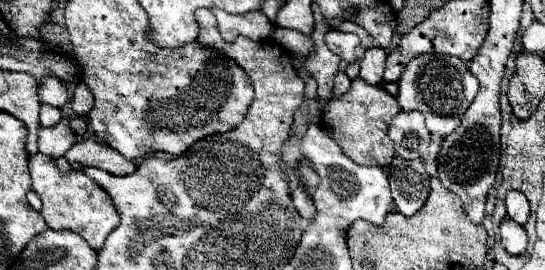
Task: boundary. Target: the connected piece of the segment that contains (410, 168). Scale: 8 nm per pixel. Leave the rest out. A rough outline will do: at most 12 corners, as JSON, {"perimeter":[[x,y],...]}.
{"perimeter":[[394,157],[388,177],[396,211],[424,207],[430,177],[420,159]]}

